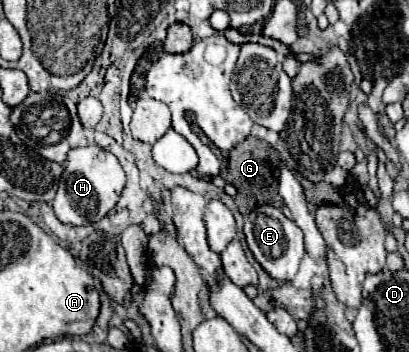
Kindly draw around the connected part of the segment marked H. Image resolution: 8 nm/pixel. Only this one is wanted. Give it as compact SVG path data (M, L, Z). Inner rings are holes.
M89 144L85 148L75 148L69 152L65 172L59 180L59 190L53 200L55 216L69 226L89 226L99 222L111 208L115 208L119 200L119 192L123 192L125 184L125 172L119 164L119 160L107 152L101 150L95 144Z

